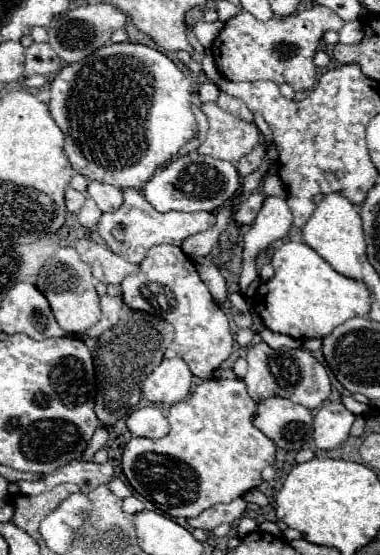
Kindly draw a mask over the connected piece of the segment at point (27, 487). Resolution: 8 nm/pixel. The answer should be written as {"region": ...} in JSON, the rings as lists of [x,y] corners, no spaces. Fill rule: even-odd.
{"region":[[[74,460],[66,466],[62,466],[58,472],[52,472],[50,476],[38,480],[38,482],[18,482],[20,494],[24,496],[36,496],[42,492],[52,490],[56,484],[62,482],[74,482],[82,488],[82,492],[90,492],[90,488],[96,488],[100,484],[108,484],[114,478],[114,468],[106,464],[86,462],[86,460]]]}

